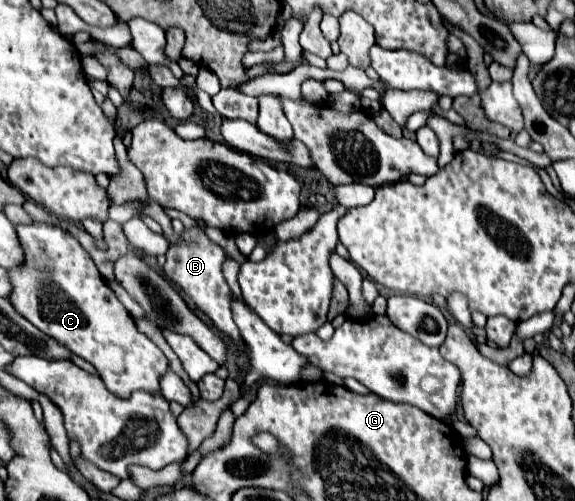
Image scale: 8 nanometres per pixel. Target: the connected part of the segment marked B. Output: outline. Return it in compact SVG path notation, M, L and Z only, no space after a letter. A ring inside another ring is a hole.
M185 228L185 232L181 236L183 236L183 242L177 246L169 246L169 250L167 250L167 262L163 266L167 278L171 278L175 284L179 284L189 294L189 298L195 302L195 306L211 318L211 322L215 324L215 328L219 332L227 334L239 348L243 348L245 344L231 318L231 290L221 272L221 264L227 258L227 254L223 252L221 246L213 244L197 228L191 228L191 230Z

